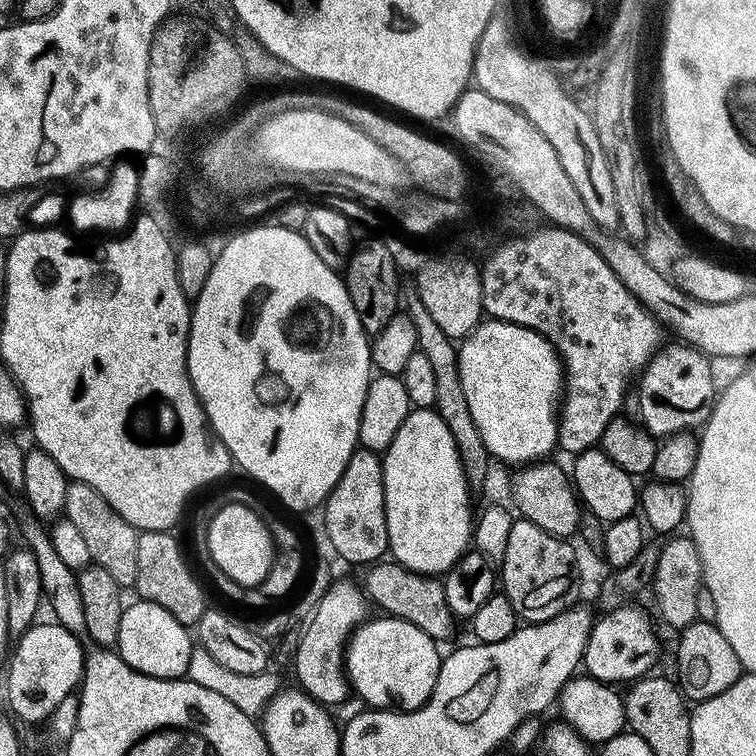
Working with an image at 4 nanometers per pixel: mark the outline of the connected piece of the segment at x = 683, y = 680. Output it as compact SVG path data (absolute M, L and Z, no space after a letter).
M697 619L690 626L679 629L678 636L675 679L689 701L709 700L722 694L722 690L730 690L730 686L738 682L742 675L740 659L738 654L734 654L734 646L726 642L726 634L722 634L717 624Z

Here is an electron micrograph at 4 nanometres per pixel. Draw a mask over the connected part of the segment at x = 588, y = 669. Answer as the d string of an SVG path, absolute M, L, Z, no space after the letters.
M629 603L624 608L603 613L593 623L582 661L583 671L587 675L603 680L605 684L615 685L616 680L635 682L655 669L652 667L660 656L660 640L656 637L651 618L636 607L635 603Z

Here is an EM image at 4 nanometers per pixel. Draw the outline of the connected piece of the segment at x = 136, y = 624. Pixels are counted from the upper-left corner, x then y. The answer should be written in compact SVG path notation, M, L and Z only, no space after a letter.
M137 599L136 604L129 603L122 614L122 626L118 626L118 638L114 645L134 670L147 676L162 678L163 680L178 680L187 677L187 666L194 647L194 636L189 629L170 610L162 610L149 600Z

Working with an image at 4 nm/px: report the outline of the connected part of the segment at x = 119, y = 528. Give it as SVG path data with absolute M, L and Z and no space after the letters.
M73 480L66 490L66 506L63 515L82 533L82 539L90 550L90 558L93 564L102 566L114 577L114 582L120 584L121 589L128 590L133 587L138 578L138 538L140 532L94 486L86 486L80 480Z

